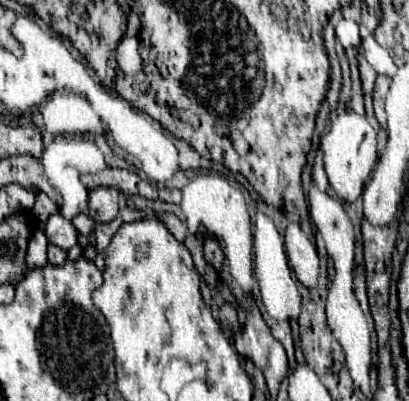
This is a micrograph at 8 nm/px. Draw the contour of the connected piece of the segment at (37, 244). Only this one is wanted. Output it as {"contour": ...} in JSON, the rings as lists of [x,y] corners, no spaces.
{"contour":[[[34,234],[34,236],[30,238],[28,252],[34,252],[34,268],[42,268],[42,266],[48,262],[46,246],[48,246],[48,240],[46,240],[44,234]]]}

